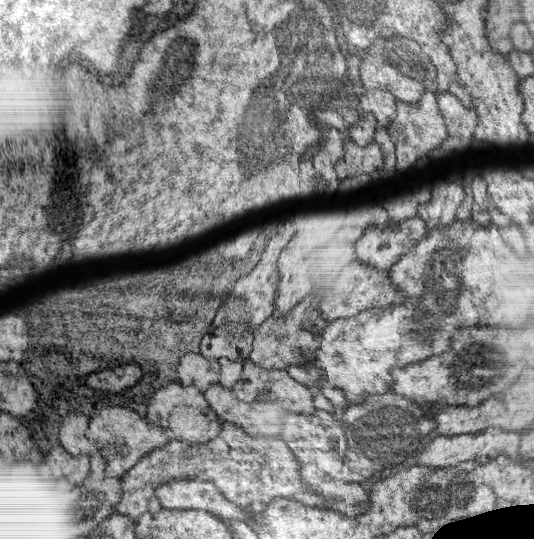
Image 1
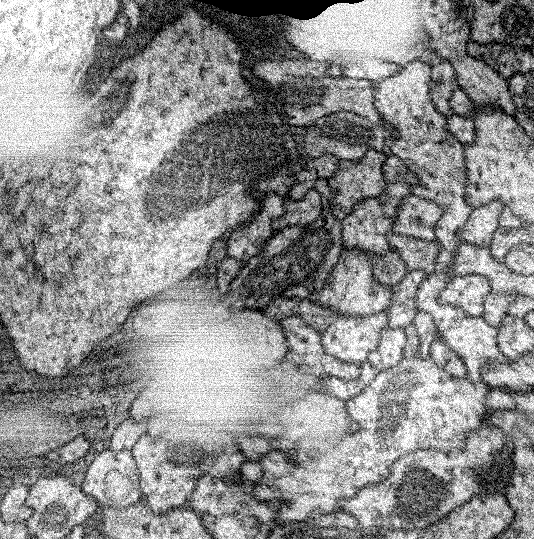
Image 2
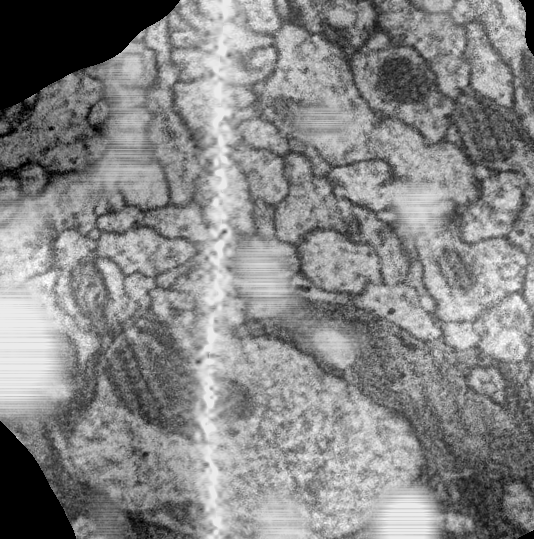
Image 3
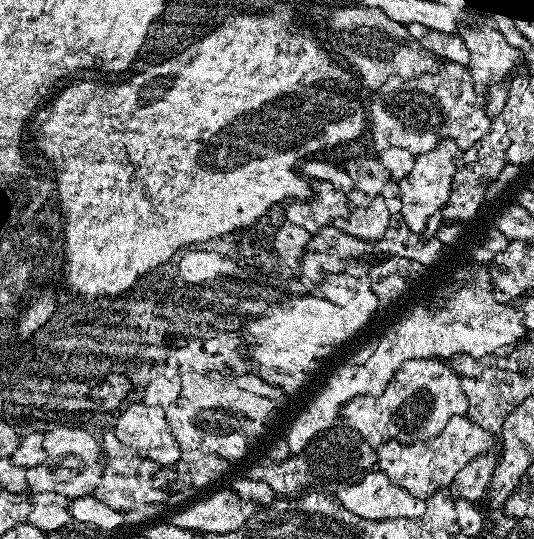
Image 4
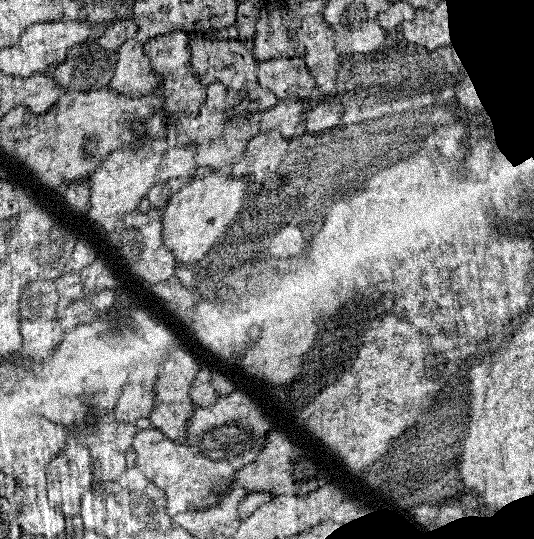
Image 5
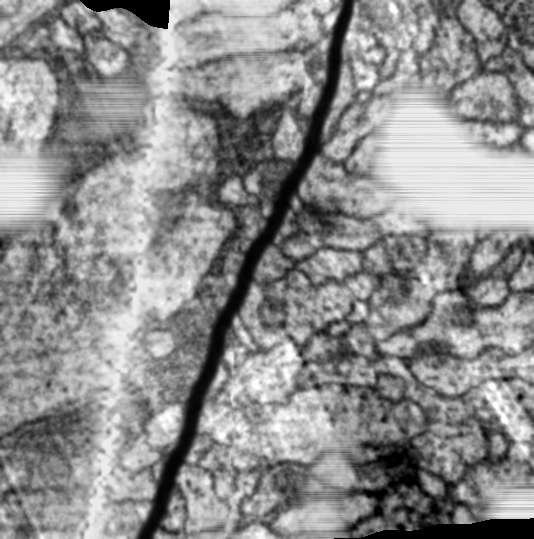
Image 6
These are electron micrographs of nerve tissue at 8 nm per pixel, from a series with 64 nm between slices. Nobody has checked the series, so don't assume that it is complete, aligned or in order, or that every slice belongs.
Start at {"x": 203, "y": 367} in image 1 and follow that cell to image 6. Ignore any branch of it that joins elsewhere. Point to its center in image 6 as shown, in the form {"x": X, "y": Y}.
{"x": 140, "y": 458}

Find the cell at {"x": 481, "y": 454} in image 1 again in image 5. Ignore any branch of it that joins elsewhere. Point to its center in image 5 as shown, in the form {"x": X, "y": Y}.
{"x": 38, "y": 47}

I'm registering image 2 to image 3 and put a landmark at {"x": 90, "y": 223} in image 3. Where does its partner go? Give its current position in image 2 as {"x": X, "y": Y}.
{"x": 399, "y": 155}

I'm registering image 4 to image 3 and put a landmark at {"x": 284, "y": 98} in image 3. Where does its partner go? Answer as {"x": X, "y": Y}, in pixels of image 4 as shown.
{"x": 458, "y": 287}

